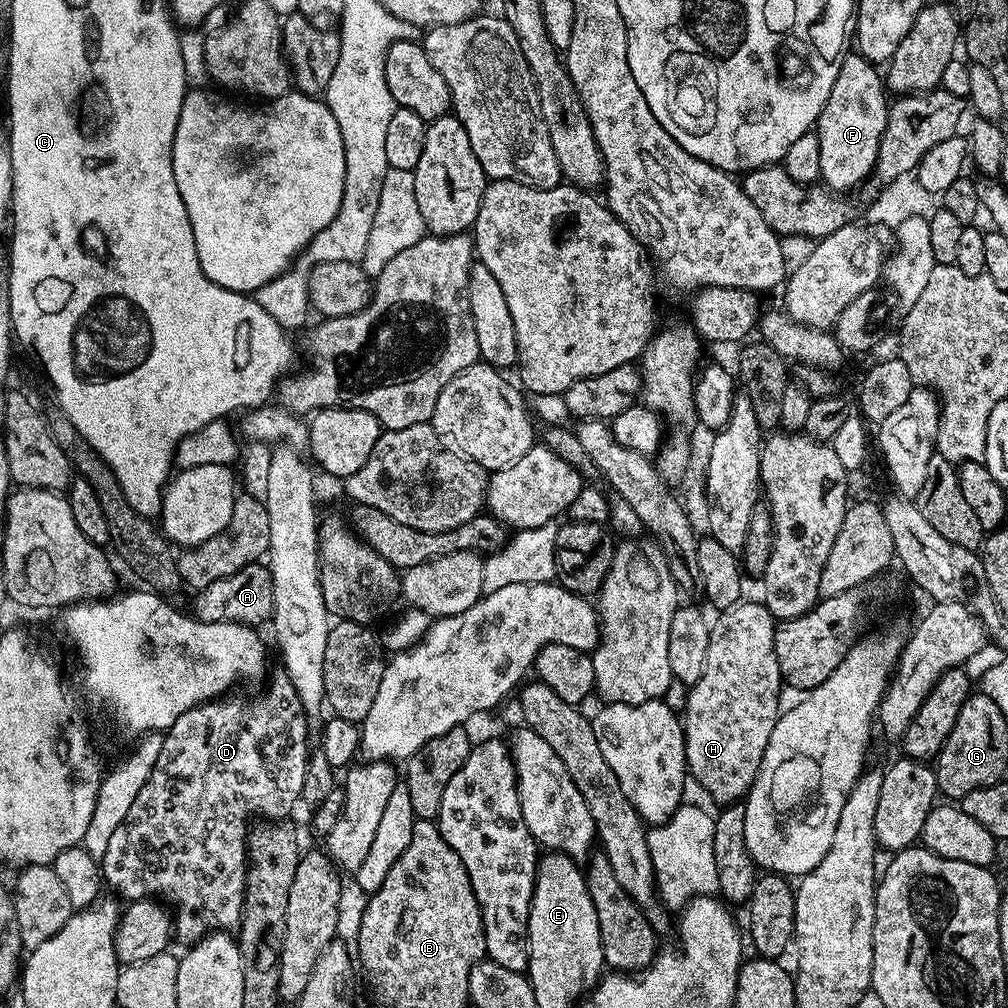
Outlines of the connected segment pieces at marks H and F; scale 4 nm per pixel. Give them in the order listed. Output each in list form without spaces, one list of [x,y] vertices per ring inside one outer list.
[[[742,600],[719,616],[716,622],[711,623],[705,668],[700,680],[689,687],[682,723],[689,775],[696,778],[709,796],[718,802],[717,805],[727,806],[741,801],[753,786],[770,733],[782,711],[780,694],[784,691],[784,683],[777,654],[774,653],[777,623],[769,608],[758,600]]]
[[[845,55],[840,61],[838,78],[834,78],[834,90],[830,90],[830,98],[826,98],[826,106],[814,125],[822,150],[820,180],[832,191],[851,193],[851,188],[871,177],[888,121],[890,100],[887,98],[886,80],[881,69],[865,56]]]

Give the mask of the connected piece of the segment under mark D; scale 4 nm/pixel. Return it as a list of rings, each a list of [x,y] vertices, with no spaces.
[[[276,670],[272,681],[268,684],[268,689],[261,696],[256,696],[253,700],[247,700],[244,696],[231,696],[209,700],[199,704],[196,708],[186,710],[163,733],[162,754],[158,754],[158,762],[154,762],[154,770],[146,786],[138,790],[138,798],[134,798],[126,818],[122,818],[118,830],[114,830],[114,835],[110,837],[110,842],[106,845],[106,854],[98,862],[103,883],[107,887],[109,884],[117,892],[115,895],[121,901],[159,898],[171,905],[174,909],[174,936],[177,941],[181,940],[184,946],[195,944],[209,932],[231,933],[239,929],[244,909],[246,874],[248,873],[248,829],[253,819],[251,816],[256,815],[256,818],[263,818],[268,822],[291,817],[292,807],[296,802],[298,804],[303,794],[303,775],[306,774],[310,753],[310,745],[308,746],[310,725],[302,702],[298,698],[298,692],[294,690],[294,682],[290,682],[290,678],[283,670]]]

